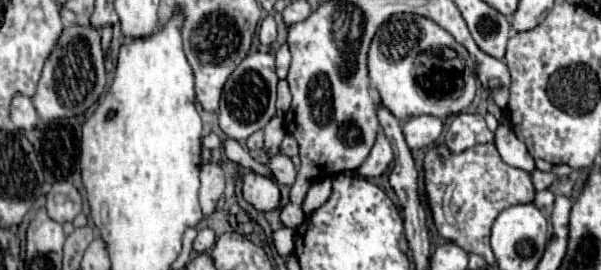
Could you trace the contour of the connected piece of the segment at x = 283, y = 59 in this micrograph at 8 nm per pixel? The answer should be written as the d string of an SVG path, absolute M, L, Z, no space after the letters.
M276 53L276 75L280 79L286 79L290 67L290 53Z

